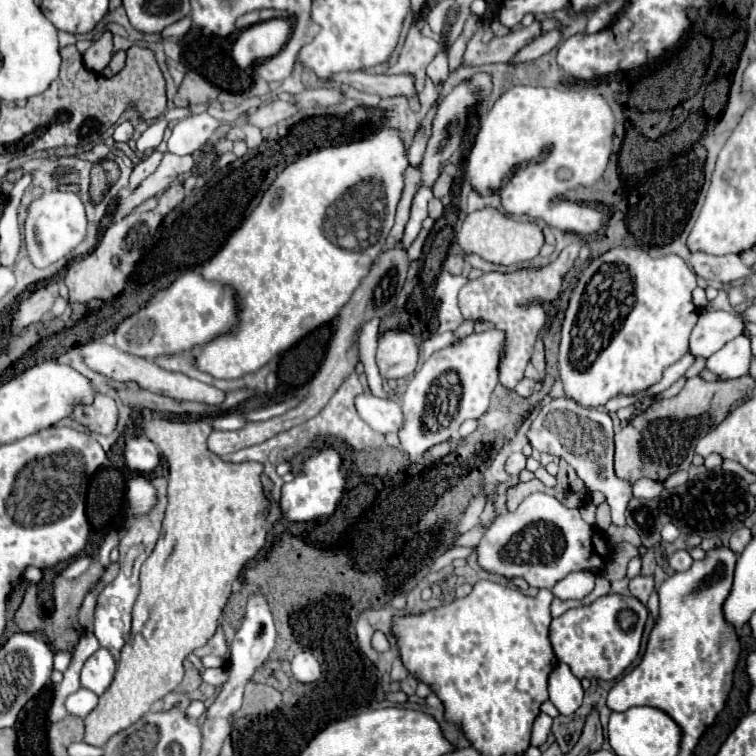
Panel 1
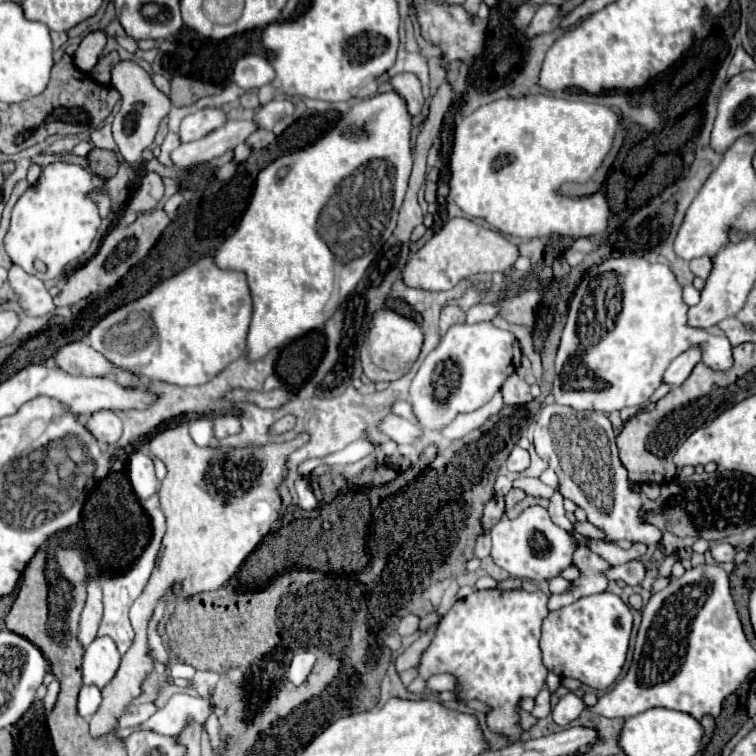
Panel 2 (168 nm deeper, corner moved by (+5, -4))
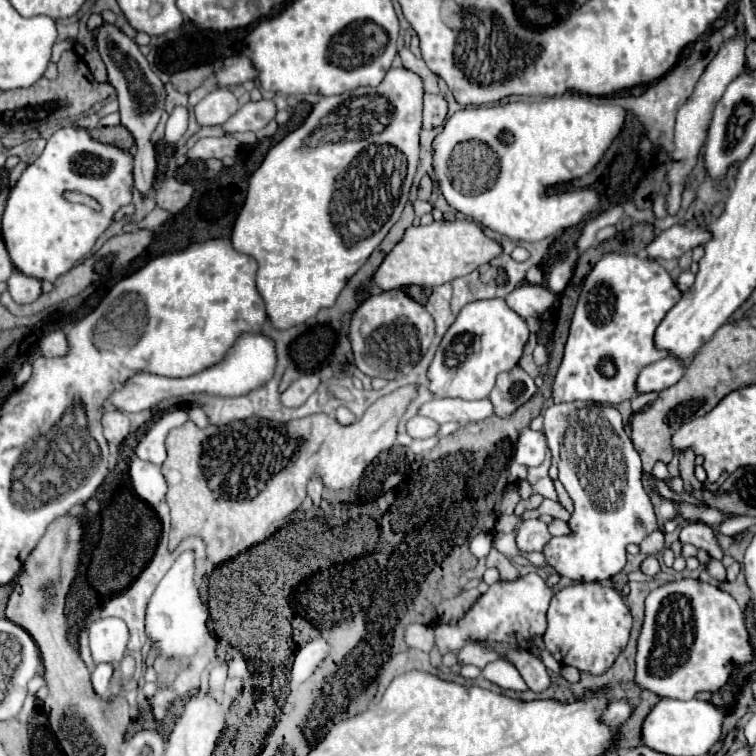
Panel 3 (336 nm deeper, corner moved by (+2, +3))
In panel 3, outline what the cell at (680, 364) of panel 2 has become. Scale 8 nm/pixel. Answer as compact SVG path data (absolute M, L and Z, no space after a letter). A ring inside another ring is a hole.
M676 356L658 360L650 366L646 366L646 370L642 370L642 374L638 376L638 392L640 394L662 392L662 390L678 384L684 370L686 370L686 362Z

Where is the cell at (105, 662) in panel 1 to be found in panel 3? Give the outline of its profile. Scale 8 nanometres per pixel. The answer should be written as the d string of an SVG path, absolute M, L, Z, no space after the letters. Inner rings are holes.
M96 616L88 626L88 634L94 664L116 664L124 658L128 642L128 628L124 620Z

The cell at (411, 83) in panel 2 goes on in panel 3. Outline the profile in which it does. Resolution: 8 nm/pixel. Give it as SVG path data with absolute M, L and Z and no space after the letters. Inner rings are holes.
M424 94L424 128L436 128L446 118L446 102L440 94Z

